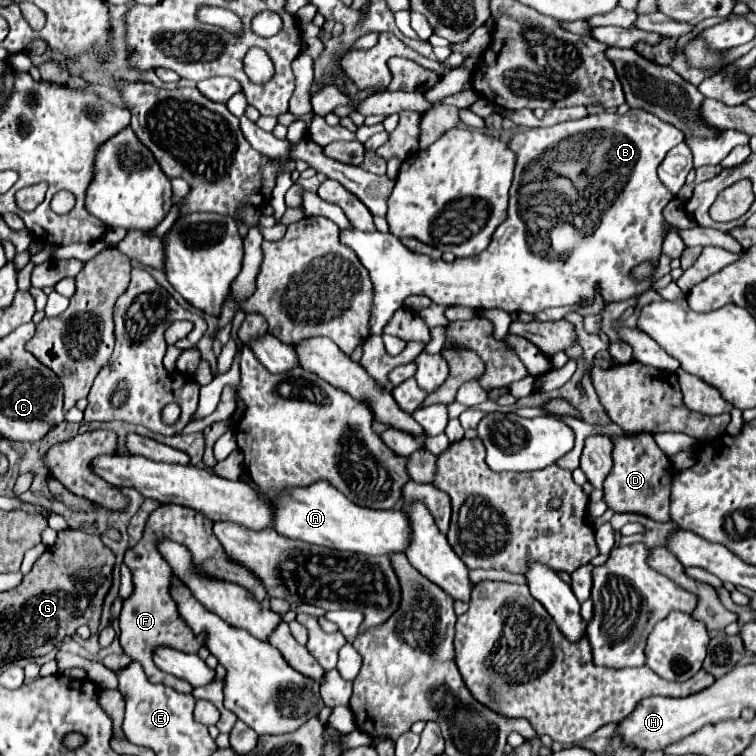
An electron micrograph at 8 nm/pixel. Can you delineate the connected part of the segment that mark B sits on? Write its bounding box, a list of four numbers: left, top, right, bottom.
[341,109,685,335]

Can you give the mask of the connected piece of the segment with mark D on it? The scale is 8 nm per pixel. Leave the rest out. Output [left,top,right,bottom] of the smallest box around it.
[603,433,675,521]

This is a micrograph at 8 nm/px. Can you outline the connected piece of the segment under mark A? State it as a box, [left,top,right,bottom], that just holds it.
[269,481,413,555]

